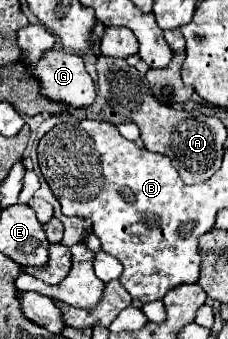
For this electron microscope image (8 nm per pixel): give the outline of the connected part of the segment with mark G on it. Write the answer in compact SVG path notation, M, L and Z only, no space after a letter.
M47 50L39 62L29 62L25 56L21 56L21 62L25 64L27 72L39 80L41 84L41 96L53 100L53 102L63 102L71 108L89 108L95 102L95 82L93 78L87 74L81 56L65 52L65 50Z

